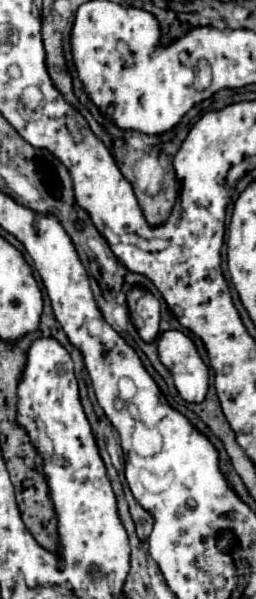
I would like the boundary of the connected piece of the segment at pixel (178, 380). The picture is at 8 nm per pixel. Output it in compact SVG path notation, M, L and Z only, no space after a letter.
M178 330L164 332L158 340L158 352L162 364L172 372L180 398L192 404L204 402L210 376L192 340Z

